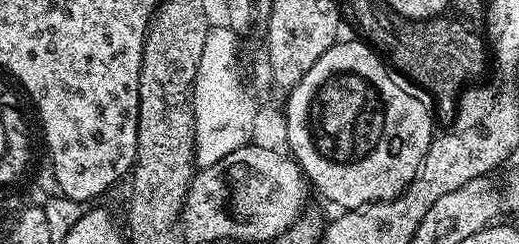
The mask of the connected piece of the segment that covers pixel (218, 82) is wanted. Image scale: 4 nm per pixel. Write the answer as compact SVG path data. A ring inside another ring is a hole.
M213 24L206 35L206 47L202 47L198 75L192 84L196 164L200 167L218 163L230 151L249 144L253 140L252 128L258 125L258 101L246 84L245 74L240 74L240 45L236 40L237 32L227 24Z

